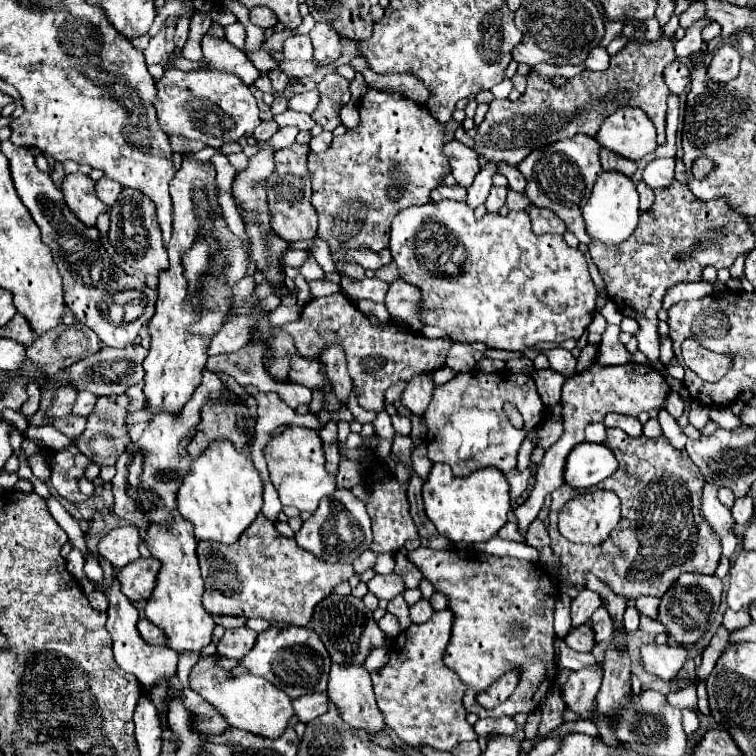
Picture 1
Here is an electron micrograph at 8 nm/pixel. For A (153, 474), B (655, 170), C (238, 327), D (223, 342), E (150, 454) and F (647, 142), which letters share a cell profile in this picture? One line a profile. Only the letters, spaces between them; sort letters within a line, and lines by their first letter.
A E
B
C D
F

